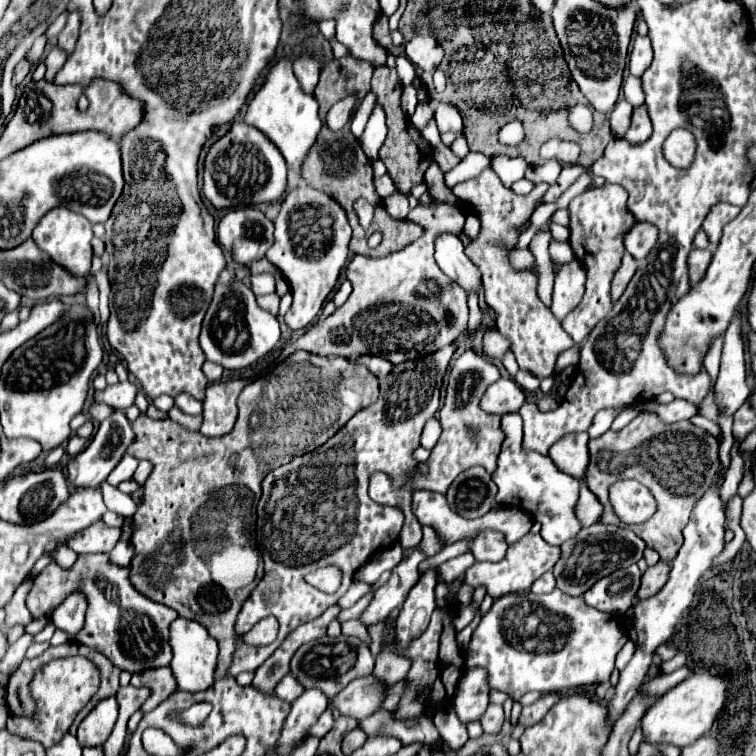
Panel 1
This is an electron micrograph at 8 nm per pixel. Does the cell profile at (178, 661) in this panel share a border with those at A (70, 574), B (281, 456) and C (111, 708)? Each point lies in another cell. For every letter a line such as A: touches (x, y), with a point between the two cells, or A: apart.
A: touches (168, 640)
B: touches (200, 622)
C: apart

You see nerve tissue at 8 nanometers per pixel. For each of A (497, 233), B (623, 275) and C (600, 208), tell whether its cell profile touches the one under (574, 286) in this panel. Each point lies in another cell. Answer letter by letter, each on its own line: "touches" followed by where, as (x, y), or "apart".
A: touches (554, 315)
B: apart
C: touches (583, 293)

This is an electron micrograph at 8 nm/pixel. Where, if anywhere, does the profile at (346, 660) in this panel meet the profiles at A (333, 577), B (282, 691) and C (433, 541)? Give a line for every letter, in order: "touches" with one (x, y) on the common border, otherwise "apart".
A: apart
B: touches (297, 680)
C: apart

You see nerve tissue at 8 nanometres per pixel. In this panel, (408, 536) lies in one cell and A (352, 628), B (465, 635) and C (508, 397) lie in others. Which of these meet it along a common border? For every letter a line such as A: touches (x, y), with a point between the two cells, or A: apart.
A: apart
B: apart
C: touches (481, 399)

